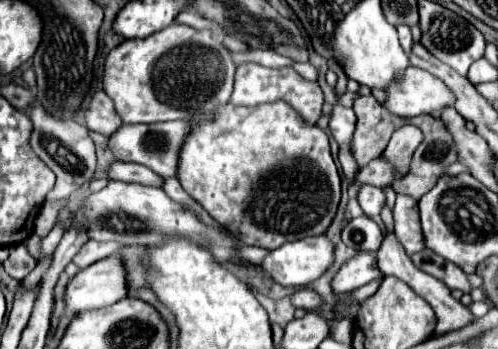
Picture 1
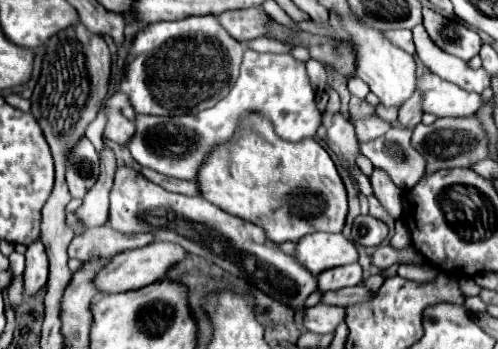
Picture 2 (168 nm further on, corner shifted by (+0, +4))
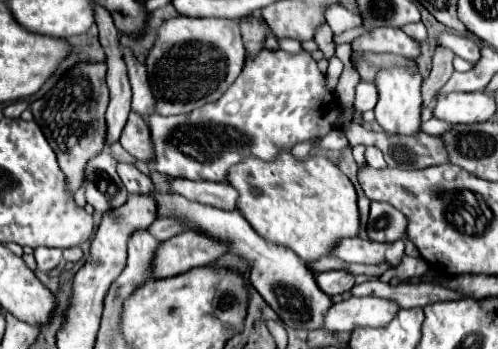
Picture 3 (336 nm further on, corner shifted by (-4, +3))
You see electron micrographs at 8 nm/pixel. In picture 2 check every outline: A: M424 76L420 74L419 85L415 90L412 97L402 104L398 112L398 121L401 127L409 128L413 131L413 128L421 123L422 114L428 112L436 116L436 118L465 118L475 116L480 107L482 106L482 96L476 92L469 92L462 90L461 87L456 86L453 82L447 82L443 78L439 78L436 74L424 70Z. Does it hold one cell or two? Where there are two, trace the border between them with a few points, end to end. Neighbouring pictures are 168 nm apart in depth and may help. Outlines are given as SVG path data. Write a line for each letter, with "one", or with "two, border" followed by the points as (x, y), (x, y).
A: two, border (417, 89), (422, 92), (421, 107), (424, 112)

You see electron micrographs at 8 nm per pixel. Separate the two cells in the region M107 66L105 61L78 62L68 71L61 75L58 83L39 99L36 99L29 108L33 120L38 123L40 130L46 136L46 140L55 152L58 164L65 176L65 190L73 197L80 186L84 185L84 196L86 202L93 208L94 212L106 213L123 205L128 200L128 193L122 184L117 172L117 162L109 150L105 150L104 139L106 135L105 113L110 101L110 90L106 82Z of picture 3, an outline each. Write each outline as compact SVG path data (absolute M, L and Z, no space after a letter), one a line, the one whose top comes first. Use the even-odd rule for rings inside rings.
M105 61L78 62L61 75L58 83L29 108L33 120L55 152L58 164L65 176L65 190L73 197L85 178L88 161L105 150L106 135L105 113L110 101L110 90L106 82L107 66Z
M102 150L88 161L85 166L83 184L86 202L94 208L94 212L96 211L100 214L106 213L110 209L120 207L128 200L128 193L117 172L116 159L114 159L109 150Z

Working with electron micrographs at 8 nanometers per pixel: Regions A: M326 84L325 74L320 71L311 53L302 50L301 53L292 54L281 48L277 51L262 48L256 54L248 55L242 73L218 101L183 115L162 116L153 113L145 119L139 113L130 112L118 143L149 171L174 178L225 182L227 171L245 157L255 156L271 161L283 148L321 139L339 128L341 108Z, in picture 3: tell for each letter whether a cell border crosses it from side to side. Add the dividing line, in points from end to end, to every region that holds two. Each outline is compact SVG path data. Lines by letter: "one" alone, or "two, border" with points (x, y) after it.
A: two, border (146, 119), (152, 147), (152, 158), (144, 165)

